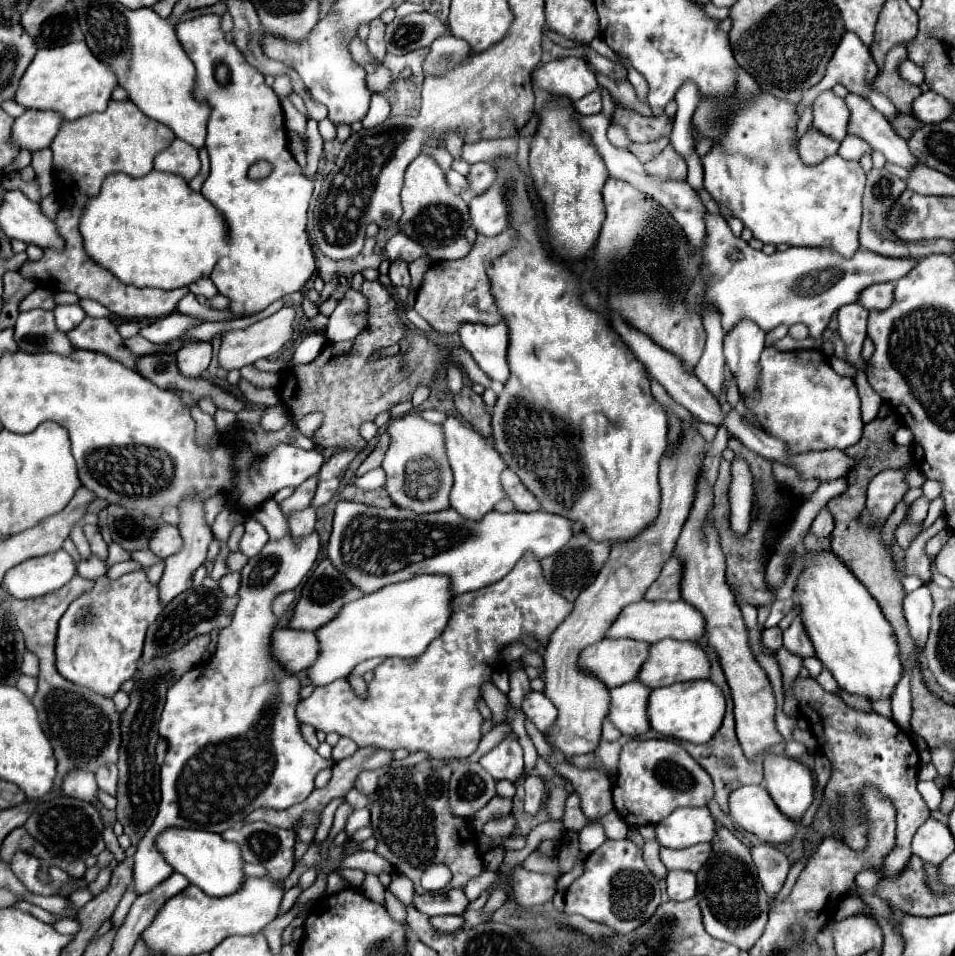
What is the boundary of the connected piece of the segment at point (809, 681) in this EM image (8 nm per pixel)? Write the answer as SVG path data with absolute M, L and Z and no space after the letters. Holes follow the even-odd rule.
M796 677L792 685L792 693L798 701L800 713L810 721L812 733L818 739L820 751L828 757L832 763L832 777L824 789L824 803L816 811L812 827L814 831L820 831L824 837L840 835L852 849L864 849L866 847L866 825L856 813L858 809L858 789L862 785L876 785L880 793L890 797L898 811L898 825L896 825L896 847L884 861L884 875L896 875L908 865L910 841L916 833L916 829L930 817L930 809L916 791L916 775L920 767L918 749L912 743L910 735L904 733L892 719L878 715L876 711L860 711L848 707L836 693L824 691L816 679L812 677ZM860 731L866 731L868 737L862 737ZM842 805L840 823L834 823L830 817L830 809Z

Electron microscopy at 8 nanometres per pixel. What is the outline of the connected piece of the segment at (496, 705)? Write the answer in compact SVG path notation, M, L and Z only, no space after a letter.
M486 683L482 687L482 695L484 695L484 701L486 705L490 707L492 711L492 723L494 725L500 725L504 719L506 719L506 711L508 711L508 697L504 693L500 693L494 683Z

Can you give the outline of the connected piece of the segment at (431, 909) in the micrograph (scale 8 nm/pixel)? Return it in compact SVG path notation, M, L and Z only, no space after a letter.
M450 889L446 893L414 895L412 905L428 917L432 917L432 915L460 915L460 913L464 913L464 909L468 905L468 897L458 889Z

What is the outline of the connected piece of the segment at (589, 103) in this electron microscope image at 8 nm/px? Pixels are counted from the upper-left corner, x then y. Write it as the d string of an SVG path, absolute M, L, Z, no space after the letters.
M600 88L574 102L574 107L581 115L593 115L602 111L602 97Z

